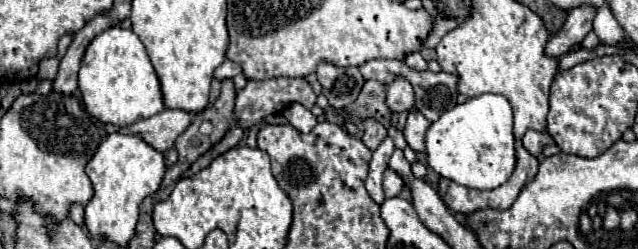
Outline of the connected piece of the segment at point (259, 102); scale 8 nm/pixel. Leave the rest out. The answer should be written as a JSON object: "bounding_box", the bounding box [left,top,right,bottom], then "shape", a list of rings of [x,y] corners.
{"bounding_box":[234,77,316,129],"shape":[[[274,77],[268,81],[248,81],[248,85],[242,91],[238,91],[234,113],[236,113],[238,125],[242,129],[250,129],[256,123],[260,123],[264,117],[282,113],[292,103],[302,103],[308,109],[316,103],[316,95],[304,77],[296,77],[296,79],[294,77]]]}

